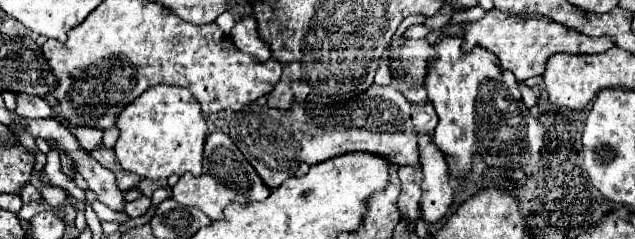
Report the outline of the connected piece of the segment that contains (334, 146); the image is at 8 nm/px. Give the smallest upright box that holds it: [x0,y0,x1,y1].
[228,83,438,187]

